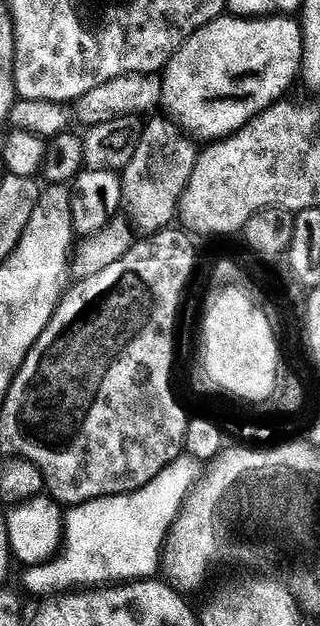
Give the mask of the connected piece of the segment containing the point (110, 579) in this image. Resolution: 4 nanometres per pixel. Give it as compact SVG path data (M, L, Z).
M176 471L158 476L156 481L148 484L140 494L105 496L101 500L92 500L86 504L70 507L65 516L63 551L56 558L48 561L43 570L37 566L30 567L26 571L29 572L25 576L26 586L29 588L49 588L52 584L109 586L114 582L132 582L156 577L161 563L163 543L187 495L187 484L185 488L184 478Z

